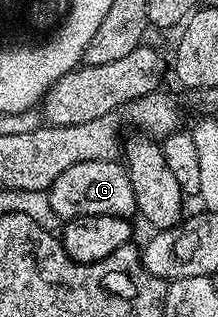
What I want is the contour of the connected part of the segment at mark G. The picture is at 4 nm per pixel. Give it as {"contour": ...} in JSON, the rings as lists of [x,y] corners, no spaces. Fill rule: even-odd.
{"contour":[[[108,159],[107,161],[83,161],[79,165],[71,165],[71,169],[59,173],[55,181],[49,186],[49,204],[54,216],[61,221],[87,217],[88,215],[120,215],[133,217],[137,215],[137,202],[135,201],[135,189],[131,183],[129,169],[124,162]]]}

